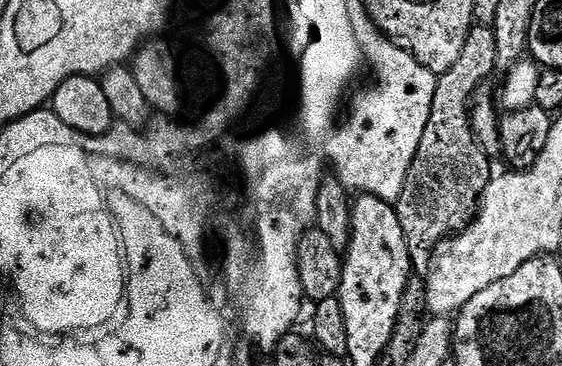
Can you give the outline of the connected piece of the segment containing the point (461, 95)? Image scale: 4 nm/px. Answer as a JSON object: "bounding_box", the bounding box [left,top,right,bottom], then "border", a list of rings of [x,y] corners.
{"bounding_box":[394,24,498,271],"border":[[[476,24],[468,33],[468,39],[462,48],[462,56],[454,64],[454,68],[439,75],[434,92],[432,115],[426,124],[426,132],[422,132],[422,144],[418,144],[418,152],[408,169],[400,198],[394,203],[394,213],[398,216],[402,224],[402,232],[406,236],[413,271],[427,271],[433,265],[434,255],[440,243],[459,235],[475,219],[488,183],[494,177],[493,163],[484,154],[484,149],[476,142],[472,131],[469,102],[477,89],[489,81],[488,77],[491,76],[495,66],[498,66],[495,29],[491,25]]]}

